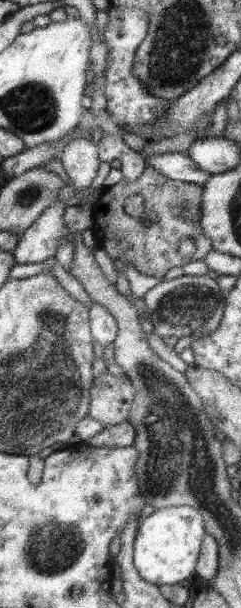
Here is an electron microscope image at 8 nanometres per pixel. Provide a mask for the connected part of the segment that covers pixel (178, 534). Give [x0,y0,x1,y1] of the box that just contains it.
[133,505,204,587]

